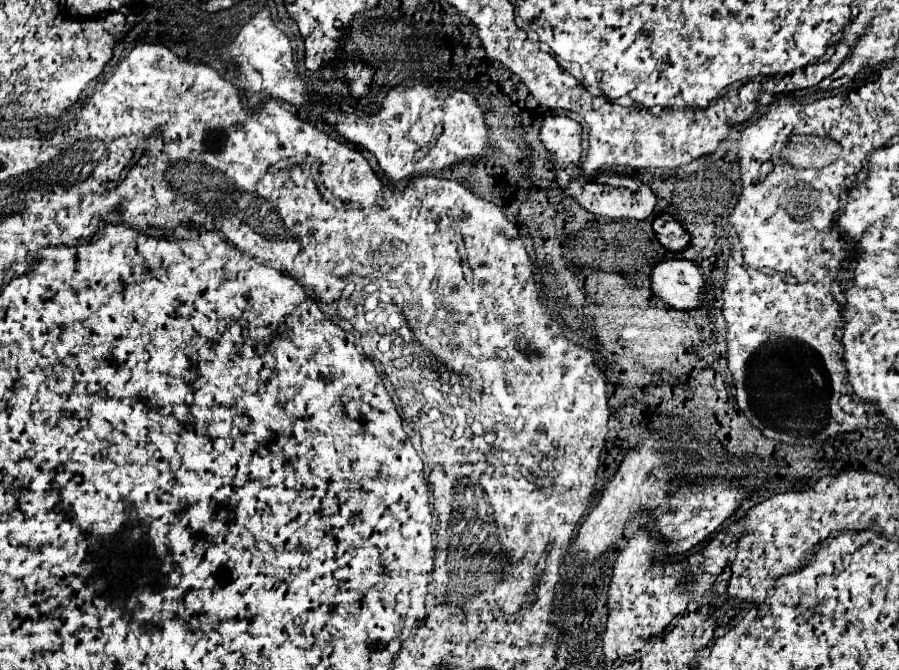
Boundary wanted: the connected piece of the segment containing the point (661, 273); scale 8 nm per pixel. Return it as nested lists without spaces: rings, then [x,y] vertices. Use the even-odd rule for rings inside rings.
[[[671,259],[651,271],[651,289],[667,305],[691,311],[705,301],[705,275],[701,265],[689,259]]]

